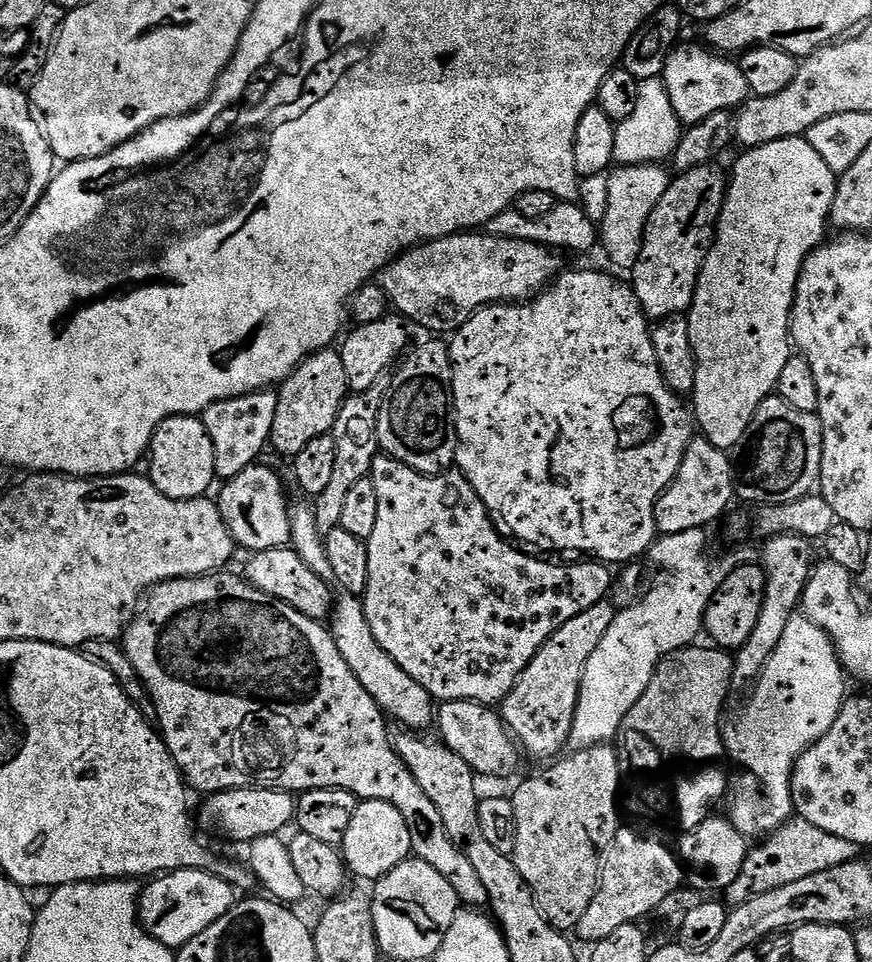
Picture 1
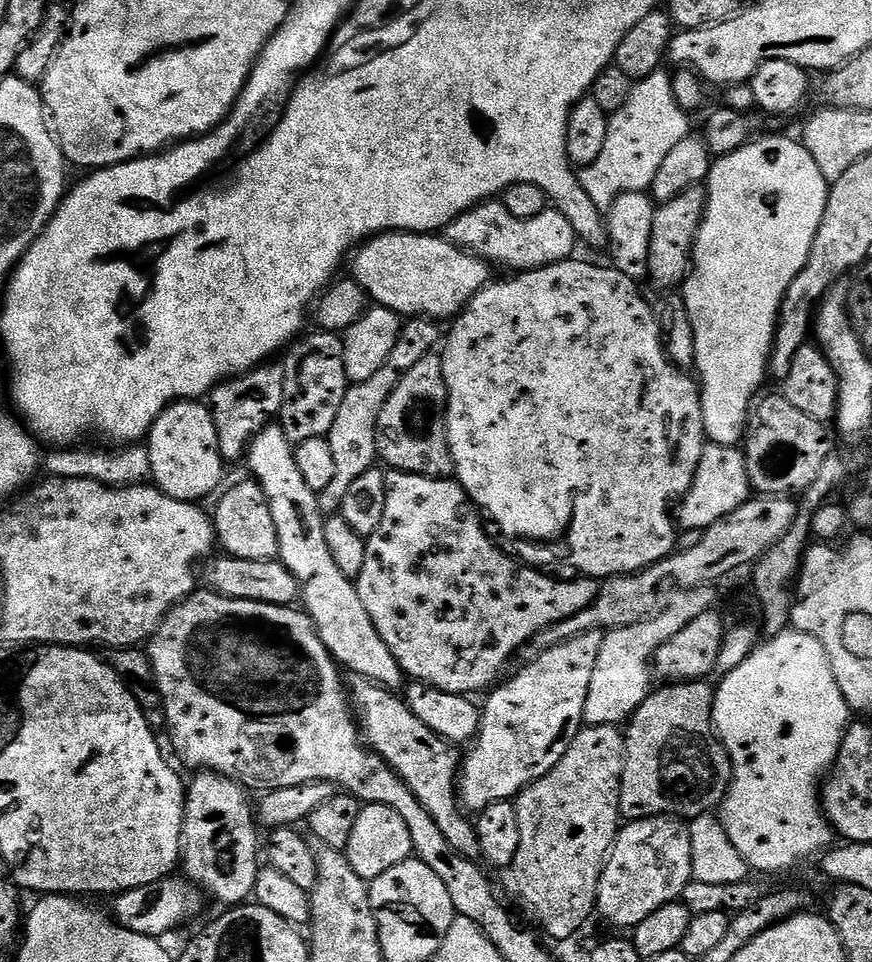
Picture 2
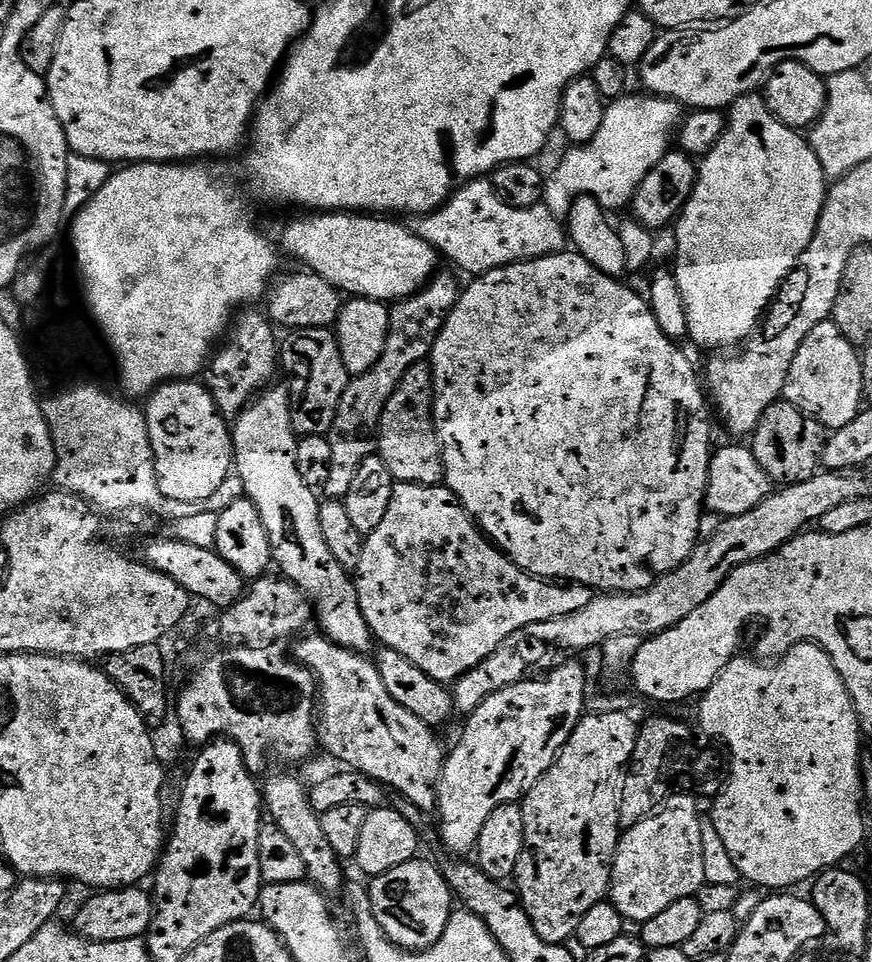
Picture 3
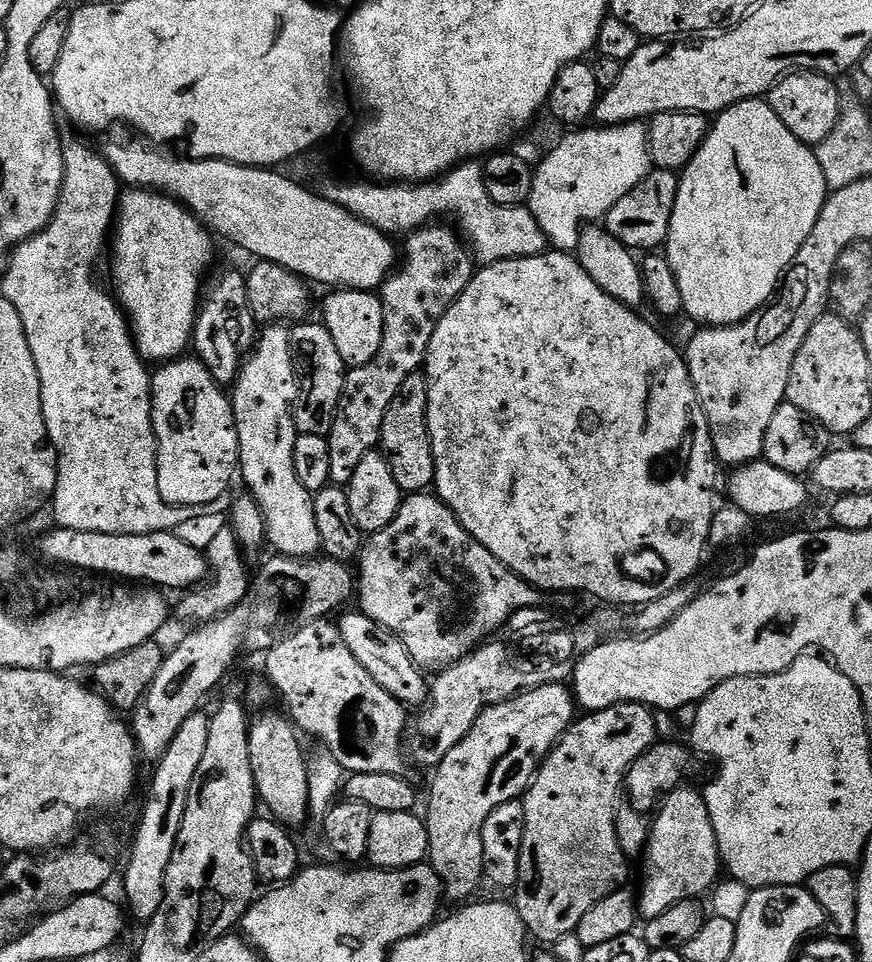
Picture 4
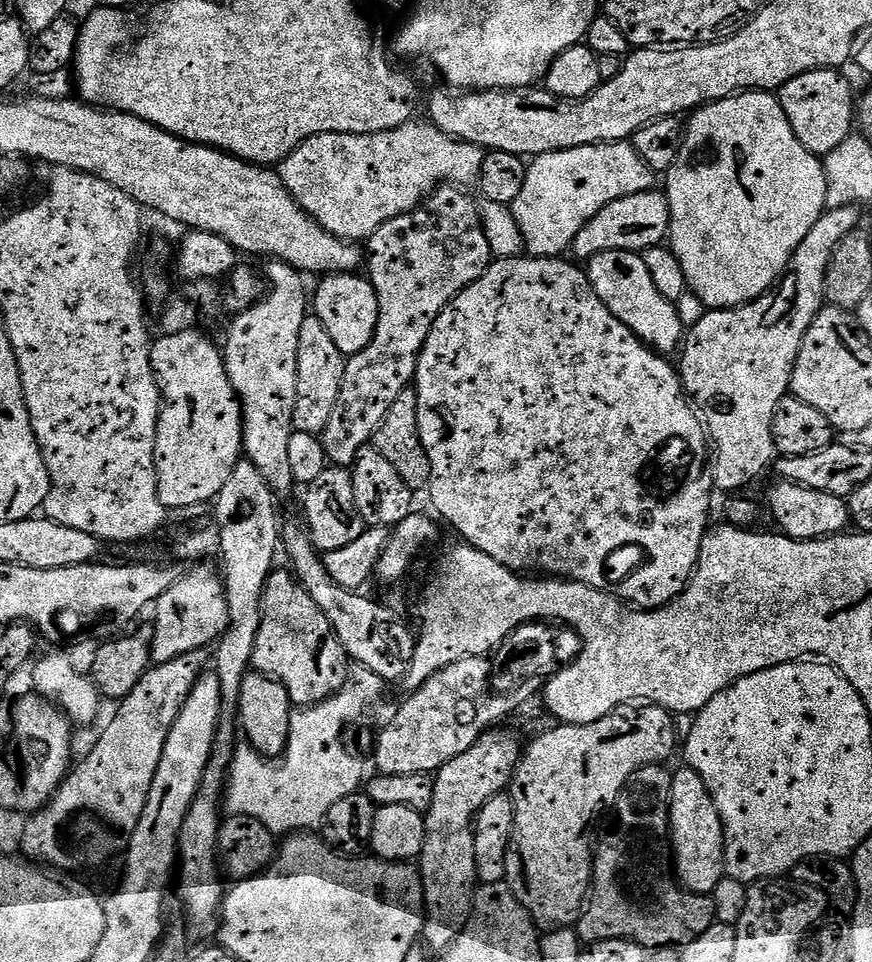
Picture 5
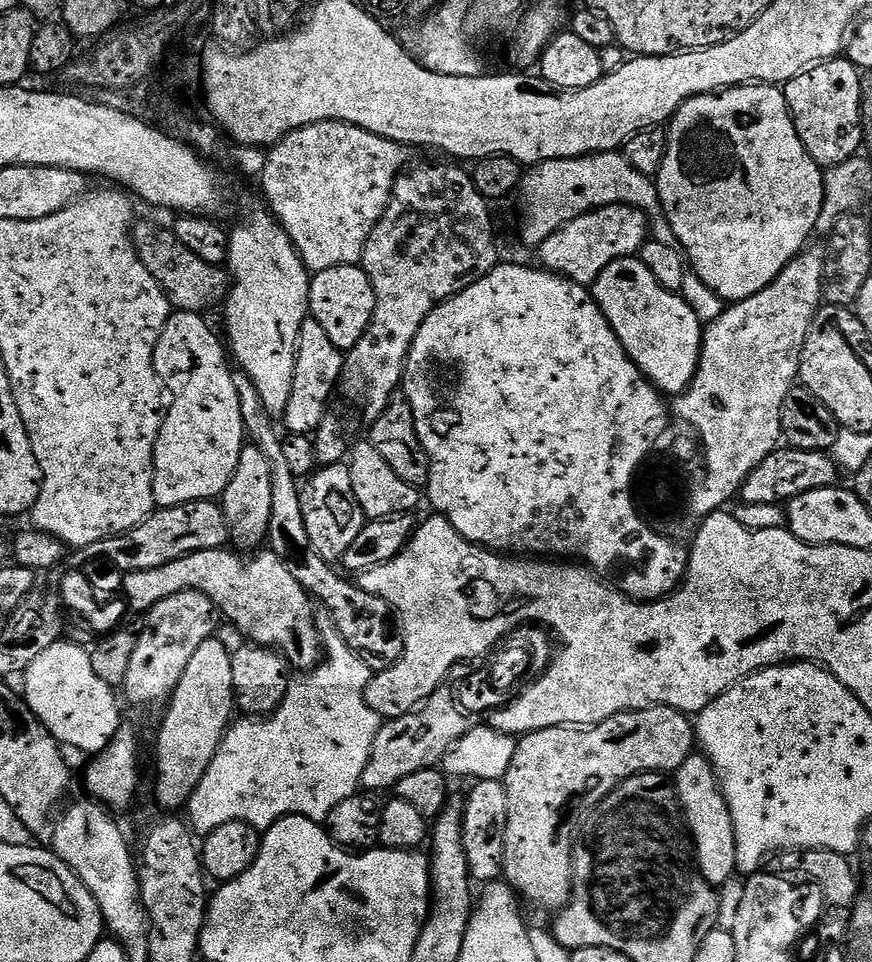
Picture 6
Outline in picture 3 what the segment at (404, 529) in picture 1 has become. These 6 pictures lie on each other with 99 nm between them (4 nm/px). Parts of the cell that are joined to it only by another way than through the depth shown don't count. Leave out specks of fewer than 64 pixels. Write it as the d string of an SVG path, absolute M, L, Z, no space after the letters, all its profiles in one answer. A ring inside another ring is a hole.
M397 483L394 494L390 498L390 506L386 510L386 518L382 518L378 530L365 535L362 559L359 560L356 567L354 583L358 590L358 602L362 606L362 614L370 626L373 637L383 647L398 650L398 654L402 654L402 658L410 658L410 662L414 662L414 666L418 666L418 670L430 674L430 678L434 678L445 686L451 685L470 670L474 670L474 666L478 666L486 658L490 658L490 654L494 654L494 650L498 650L498 646L502 646L502 642L506 642L506 638L510 634L514 634L514 630L522 630L534 622L546 622L550 618L574 614L574 610L582 610L582 606L587 606L594 595L593 589L586 587L584 584L553 582L551 579L531 576L529 572L523 572L510 557L504 555L480 531L480 525L473 520L472 516L462 506L459 498L444 484Z

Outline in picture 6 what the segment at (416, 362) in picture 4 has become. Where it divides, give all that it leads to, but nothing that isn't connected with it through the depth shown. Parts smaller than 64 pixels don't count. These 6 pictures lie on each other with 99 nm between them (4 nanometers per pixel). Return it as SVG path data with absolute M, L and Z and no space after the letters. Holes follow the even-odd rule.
M456 162L444 163L448 164L414 165L415 163L413 163L411 166L405 167L404 171L396 177L392 187L392 194L388 197L382 218L377 224L372 225L372 233L366 236L362 267L374 286L374 318L370 318L370 326L366 330L366 334L362 334L359 342L346 353L344 358L344 375L342 377L342 386L348 390L348 400L356 407L356 412L360 415L360 420L364 423L364 426L371 426L380 417L382 410L392 401L392 397L401 391L408 351L410 346L414 344L414 338L418 336L418 330L422 328L422 322L426 322L428 315L439 304L445 304L451 296L456 296L462 290L474 286L474 282L486 278L486 274L490 274L490 270L496 267L498 263L498 257L496 257L496 236L492 233L492 212L488 209L491 208L489 201L485 200L482 194L478 194L478 190L472 181L471 171L467 167L461 166Z

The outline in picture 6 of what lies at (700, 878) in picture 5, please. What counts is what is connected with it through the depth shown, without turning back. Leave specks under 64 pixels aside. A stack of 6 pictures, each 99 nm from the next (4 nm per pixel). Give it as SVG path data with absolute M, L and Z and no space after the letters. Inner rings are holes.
M693 754L678 766L674 774L676 797L684 810L684 823L694 845L694 859L700 872L713 886L721 886L737 875L736 843L734 842L734 822L724 801L720 783L712 764L702 754Z

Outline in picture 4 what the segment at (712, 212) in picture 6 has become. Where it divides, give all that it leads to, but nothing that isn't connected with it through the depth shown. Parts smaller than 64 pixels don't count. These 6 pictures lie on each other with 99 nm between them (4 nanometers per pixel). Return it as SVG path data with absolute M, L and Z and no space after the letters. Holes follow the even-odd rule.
M757 98L743 100L734 106L725 108L711 121L708 137L702 142L702 146L696 151L694 158L690 158L690 162L679 173L679 177L678 202L674 202L674 218L670 218L666 255L670 262L670 270L674 270L674 278L678 278L678 287L682 290L684 312L690 319L697 320L697 325L700 326L719 326L742 322L746 317L753 316L759 308L765 307L777 295L785 272L796 263L798 250L802 250L806 238L810 238L810 230L814 230L814 222L818 222L824 209L824 201L830 195L828 183L822 174L822 166L818 166L815 151L798 138L794 138L794 134L790 134L790 130L786 130L782 118L778 118L778 114L774 114L767 99Z

